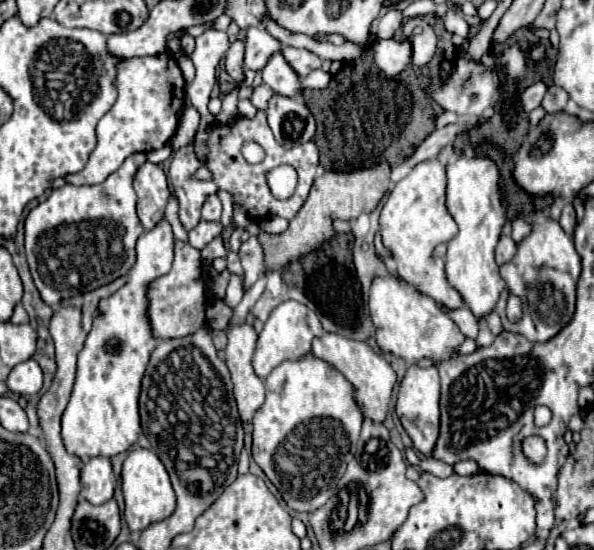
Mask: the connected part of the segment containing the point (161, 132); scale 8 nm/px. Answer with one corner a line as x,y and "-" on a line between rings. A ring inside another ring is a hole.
168,53
154,57
134,57
118,65
118,99
114,107
98,123
98,145
86,163
86,169
66,175
68,183
74,185
94,185
102,183
110,173
114,173
122,161
136,151
160,149
178,127
178,113
184,105
184,77
176,59

